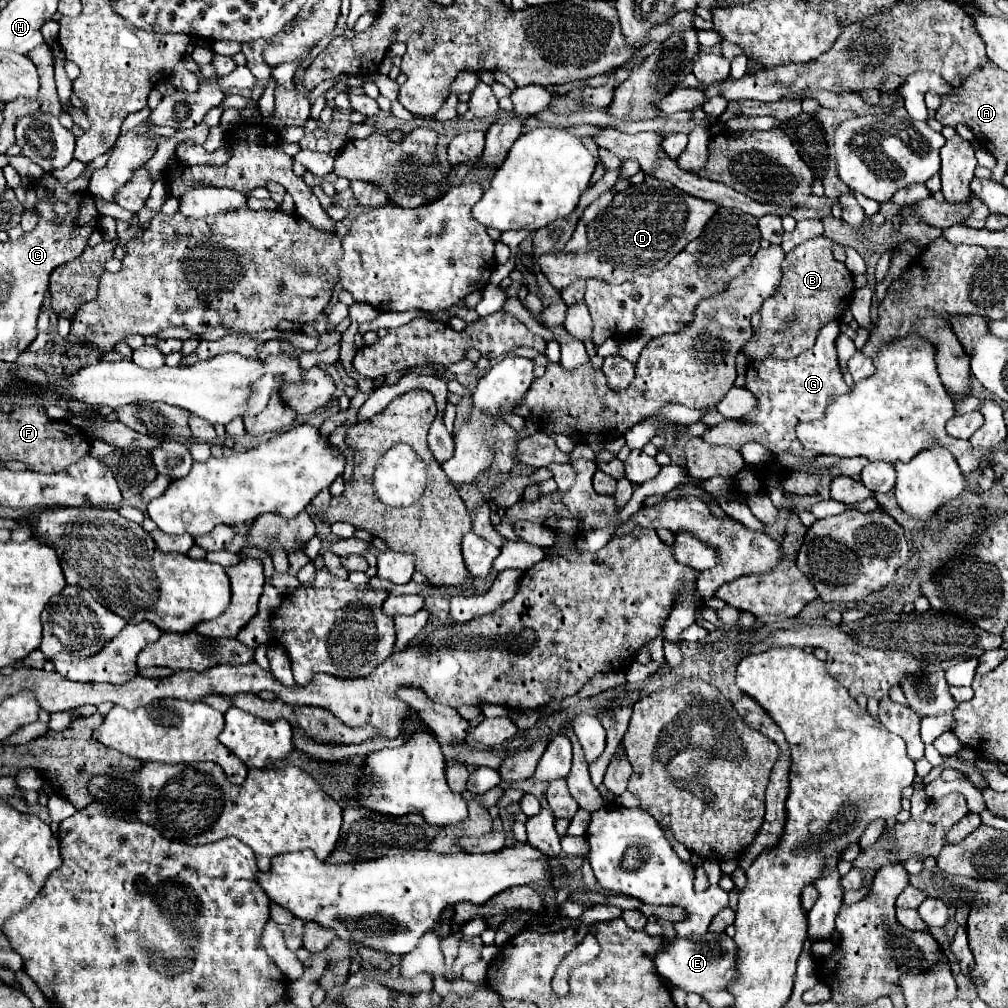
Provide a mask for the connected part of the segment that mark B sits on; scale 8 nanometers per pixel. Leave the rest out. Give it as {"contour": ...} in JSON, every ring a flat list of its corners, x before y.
{"contour":[[825,236,807,240,795,250,785,254,783,276,779,290,767,298,761,306,761,324,753,332,751,340,743,346,743,354,749,362,763,358,795,358,815,344,817,332,823,324,839,320,851,304,853,274,843,262,837,262,831,252,833,242]]}

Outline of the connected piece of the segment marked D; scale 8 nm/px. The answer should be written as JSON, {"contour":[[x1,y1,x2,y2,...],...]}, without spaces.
{"contour":[[647,176,639,186,615,194,613,202,589,224,587,254,543,254,539,258,541,272,557,290,575,280,597,278,609,284,623,284,635,274,653,274,701,234,715,210,717,204,689,196,671,186,671,182]]}

